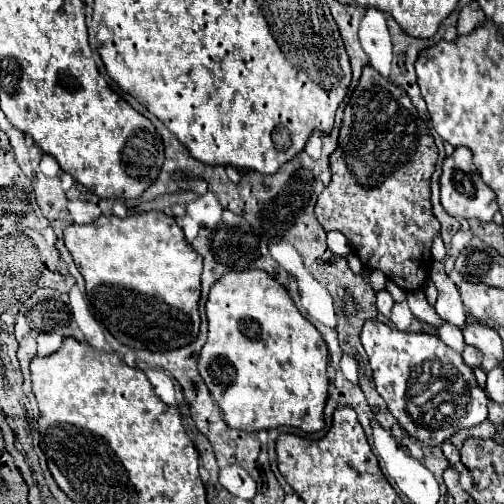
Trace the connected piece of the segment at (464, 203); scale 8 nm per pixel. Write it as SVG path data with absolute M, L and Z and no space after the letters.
M466 146L454 148L454 154L444 158L442 164L442 178L440 178L440 190L442 190L442 206L450 212L450 216L456 218L478 218L482 222L490 222L492 216L498 212L496 206L496 194L490 186L484 184L480 178L474 162L472 162L472 152Z

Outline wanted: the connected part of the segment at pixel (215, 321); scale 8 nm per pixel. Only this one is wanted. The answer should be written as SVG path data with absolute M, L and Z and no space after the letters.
M262 270L228 272L212 288L206 300L208 340L202 348L198 370L212 398L224 410L230 428L258 432L276 426L294 426L318 432L324 426L324 404L328 396L328 348L320 332L298 312L282 284Z

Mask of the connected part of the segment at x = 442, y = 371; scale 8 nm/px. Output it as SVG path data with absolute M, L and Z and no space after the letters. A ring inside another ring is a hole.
M370 320L362 328L362 346L370 358L376 390L400 426L416 440L440 446L458 430L472 428L488 418L488 398L476 384L472 368L438 336L400 332Z

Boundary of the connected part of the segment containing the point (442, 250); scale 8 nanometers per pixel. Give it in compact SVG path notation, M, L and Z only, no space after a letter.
M440 234L433 238L431 252L434 260L443 262L446 259L446 248Z

